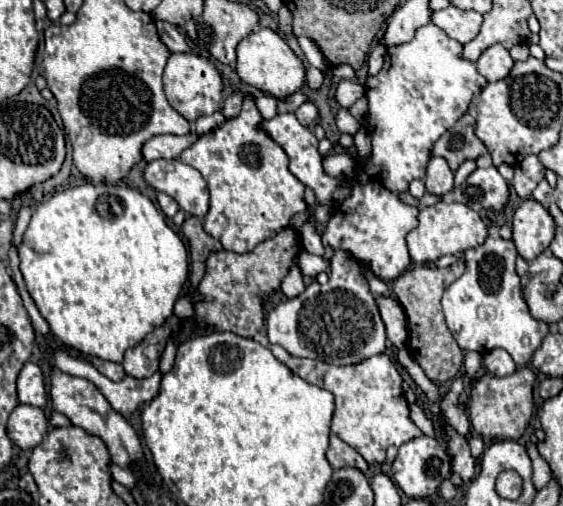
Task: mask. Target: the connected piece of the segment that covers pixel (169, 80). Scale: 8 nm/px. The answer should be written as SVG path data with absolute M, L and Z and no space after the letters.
M170 53L168 65L164 69L164 93L168 103L190 123L194 123L202 115L210 115L222 109L223 98L222 75L210 59L196 53Z

